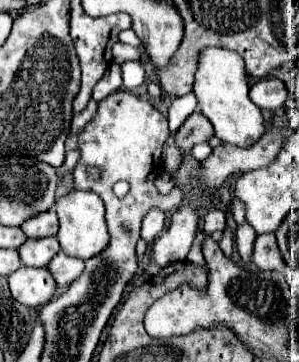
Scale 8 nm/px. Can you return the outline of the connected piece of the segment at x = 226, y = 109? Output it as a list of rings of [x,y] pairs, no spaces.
[[[217,47],[205,49],[201,53],[199,69],[195,73],[193,93],[199,101],[199,111],[213,123],[215,135],[223,143],[231,143],[235,147],[249,147],[265,133],[261,109],[249,101],[247,75],[243,69],[243,61],[237,53]]]

